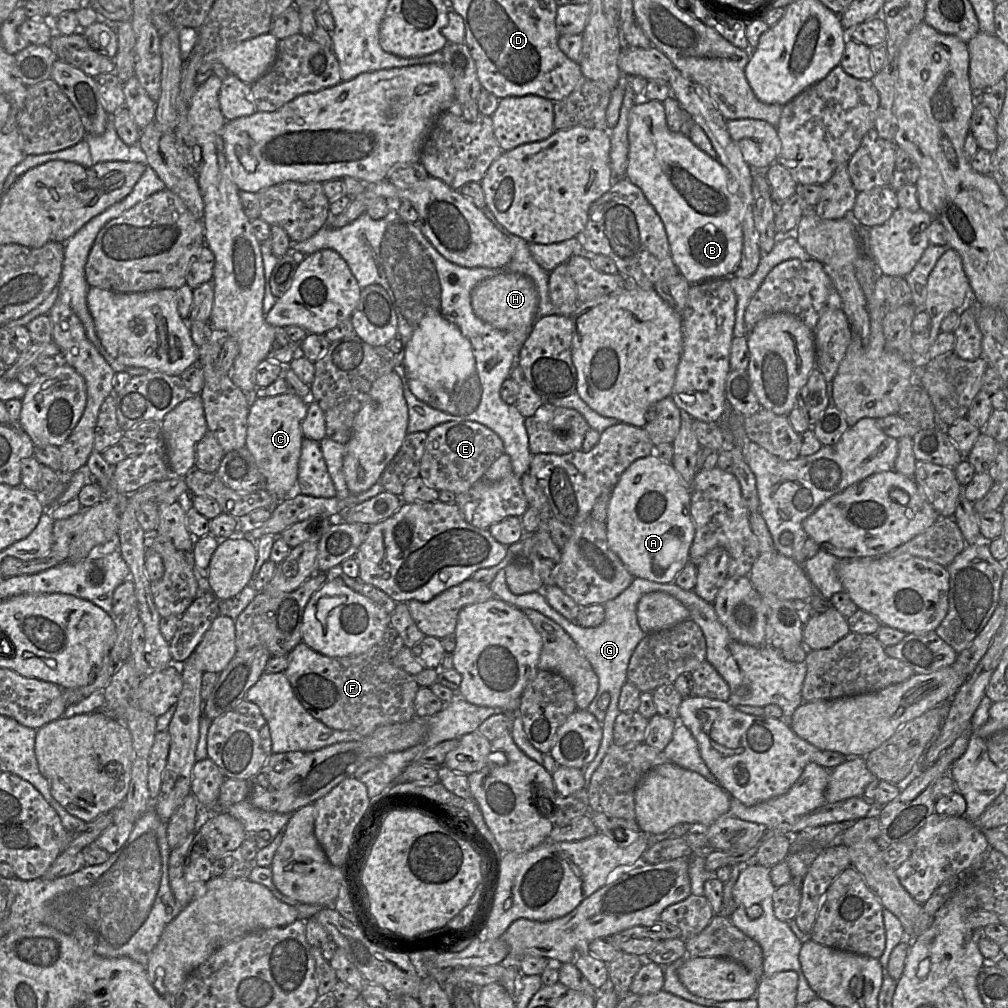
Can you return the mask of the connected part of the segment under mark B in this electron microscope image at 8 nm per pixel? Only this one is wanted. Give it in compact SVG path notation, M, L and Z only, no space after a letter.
M638 99L629 114L628 165L625 177L644 193L661 218L672 260L679 273L690 283L728 278L737 268L743 247L742 202L735 194L735 185L718 161L701 151L691 139L681 132L669 130L663 102Z

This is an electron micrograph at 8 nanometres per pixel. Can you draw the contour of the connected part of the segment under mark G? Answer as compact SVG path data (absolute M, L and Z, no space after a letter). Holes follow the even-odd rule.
M506 562L503 564L503 567L500 568L495 579L489 585L495 597L520 609L536 610L558 623L581 649L599 678L598 692L596 694L596 697L587 708L587 711L593 714L597 718L599 723L603 726L603 738L596 757L583 770L585 778L584 788L588 788L593 773L600 766L608 752L608 749L613 744L614 724L617 716L621 713L619 710L619 699L622 687L628 681L627 670L629 662L637 645L646 635L640 628L637 620L638 602L642 598L642 596L651 592L664 592L671 595L672 597L674 597L674 595L672 594L675 594L675 592L671 592L667 589L662 589L661 583L652 582L643 578L634 578L634 580L626 590L624 590L616 598L603 604L605 609L605 619L603 623L597 627L586 628L578 625L575 621L569 621L554 608L552 608L545 599L542 591L525 593L522 595L516 595L512 593L506 583L505 566ZM605 692L609 693L611 696L610 705L606 712L598 708L598 701L601 695Z

